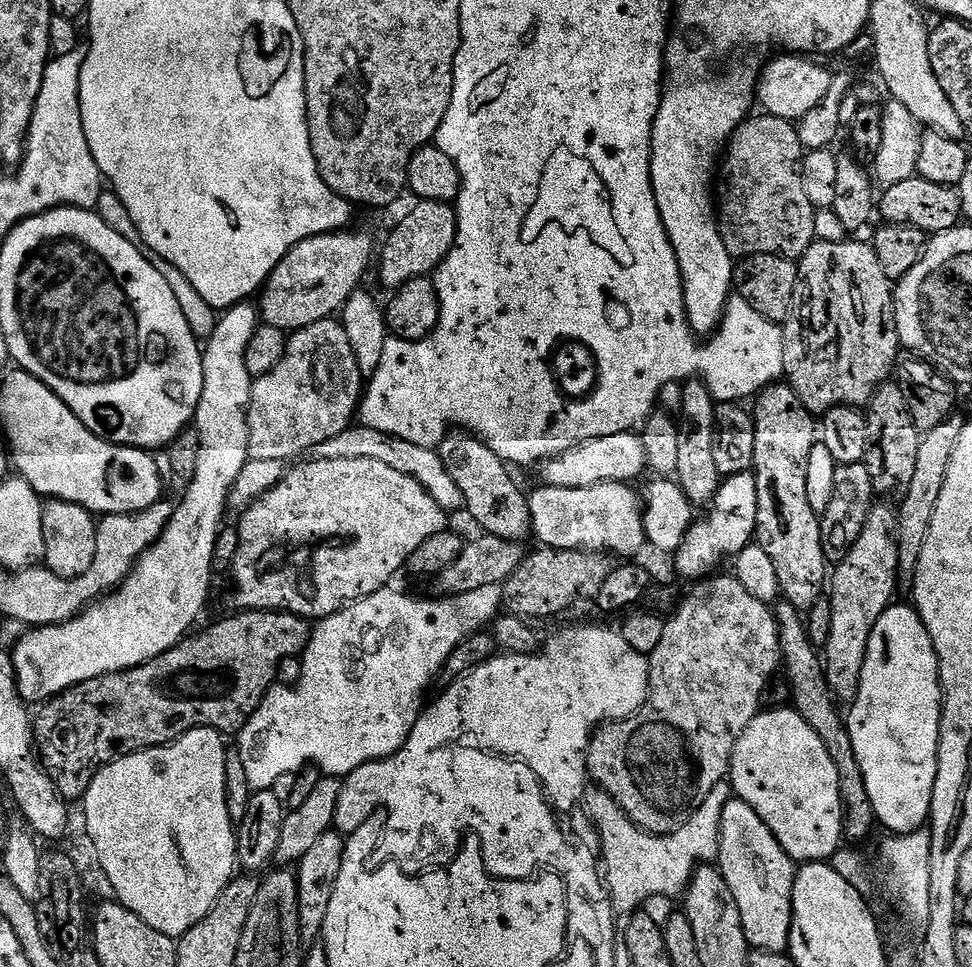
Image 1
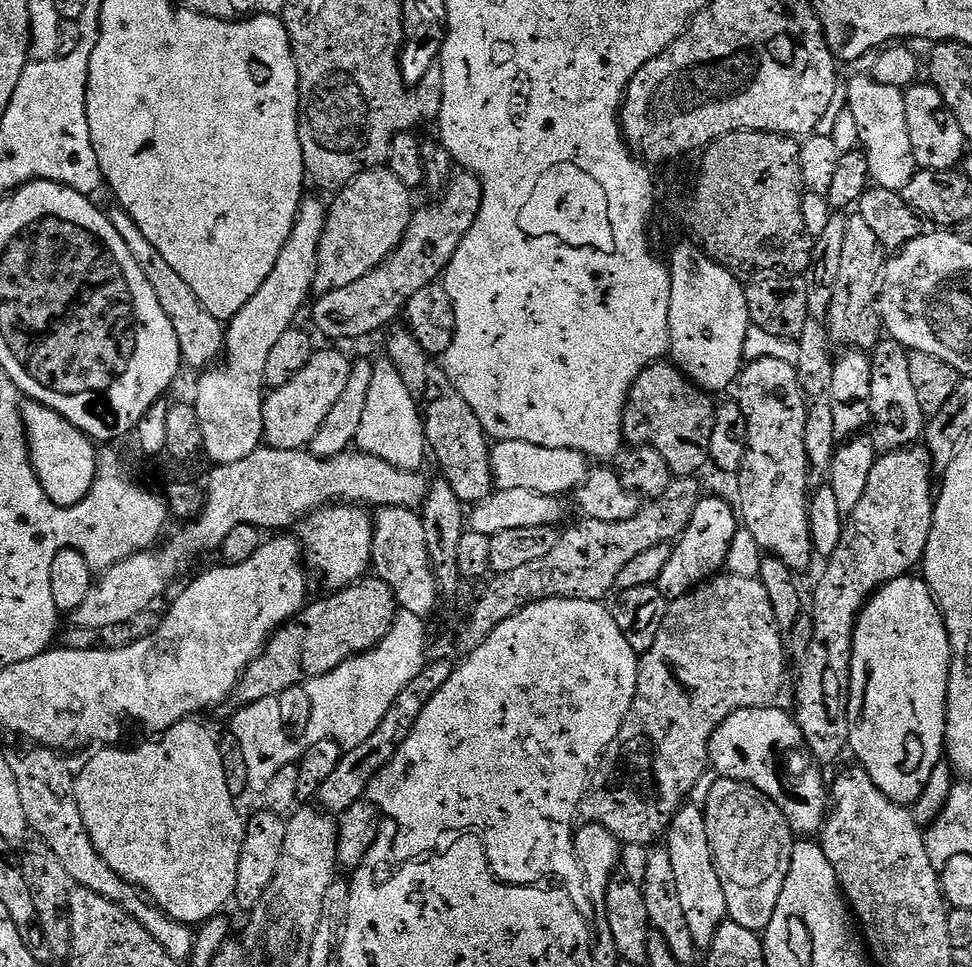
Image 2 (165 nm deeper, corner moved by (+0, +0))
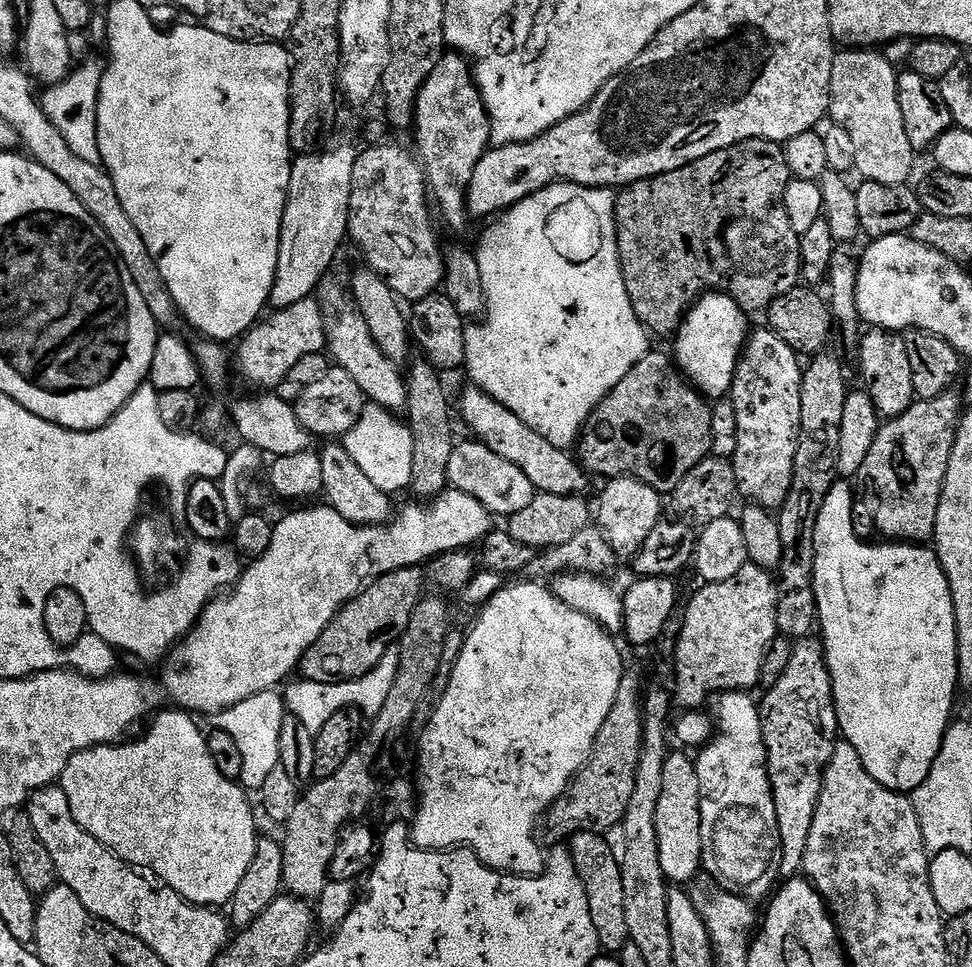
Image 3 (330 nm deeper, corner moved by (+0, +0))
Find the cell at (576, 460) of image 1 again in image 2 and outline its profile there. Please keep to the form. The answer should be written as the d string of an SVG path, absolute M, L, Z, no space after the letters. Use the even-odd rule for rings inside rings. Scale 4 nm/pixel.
M502 440L491 445L492 450L492 483L499 490L534 490L534 494L563 497L564 492L575 493L580 484L586 482L590 471L589 457L583 456L578 450L565 448L547 448L534 446L530 442L514 442Z

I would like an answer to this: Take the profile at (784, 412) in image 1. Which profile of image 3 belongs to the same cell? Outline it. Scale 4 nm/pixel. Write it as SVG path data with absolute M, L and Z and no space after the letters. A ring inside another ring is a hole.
M771 330L753 331L749 335L740 361L736 364L736 373L730 399L737 410L737 450L731 463L737 479L737 490L745 501L757 504L769 510L779 510L790 494L794 478L794 458L800 441L800 423L802 422L802 378L804 368L801 357L778 334Z

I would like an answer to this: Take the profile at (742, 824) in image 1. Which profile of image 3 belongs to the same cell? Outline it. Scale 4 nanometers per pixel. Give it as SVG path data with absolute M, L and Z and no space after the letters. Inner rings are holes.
M721 692L715 701L716 712L714 711L714 738L709 740L703 748L699 749L695 757L696 769L698 770L698 790L700 791L700 809L702 810L702 854L704 862L703 871L718 882L726 892L740 896L744 900L759 902L764 895L777 887L781 879L780 867L784 857L784 847L780 841L780 831L778 830L778 814L774 810L774 798L772 797L772 783L768 777L768 755L766 754L766 742L762 734L762 722L760 721L760 710L757 701L751 700L748 692Z

